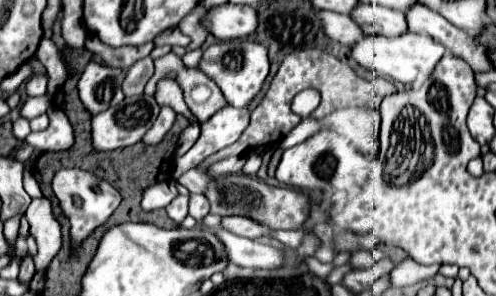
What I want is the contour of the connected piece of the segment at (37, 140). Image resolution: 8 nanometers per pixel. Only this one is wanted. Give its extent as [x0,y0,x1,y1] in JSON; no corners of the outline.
[27,105,73,151]

